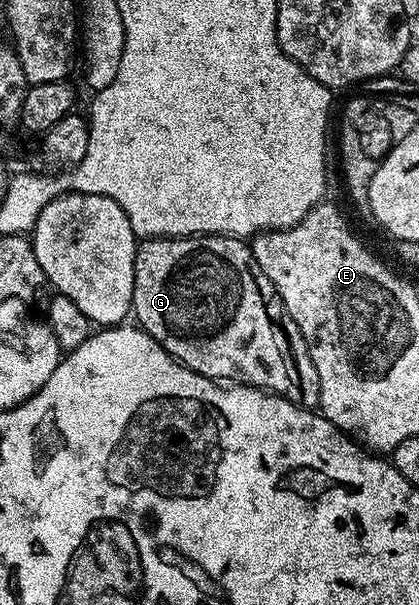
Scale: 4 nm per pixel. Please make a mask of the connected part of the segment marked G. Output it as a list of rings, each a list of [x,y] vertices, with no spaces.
[[[180,235],[145,239],[135,248],[133,315],[138,326],[193,373],[216,381],[261,387],[299,407],[318,408],[319,378],[301,337],[301,329],[289,317],[273,281],[261,273],[250,246],[233,235]]]

